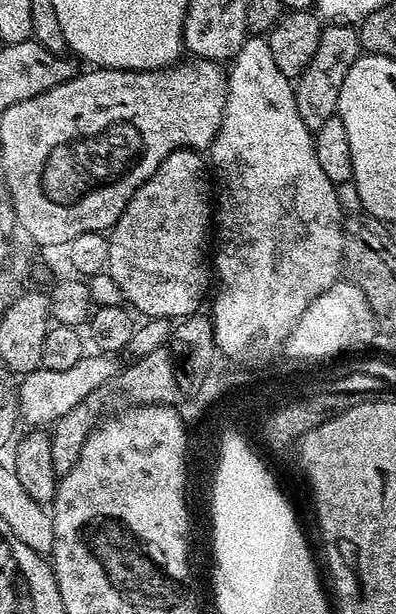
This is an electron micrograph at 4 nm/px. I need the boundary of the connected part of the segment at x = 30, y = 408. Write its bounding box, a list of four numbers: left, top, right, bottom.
[17,352,125,426]

